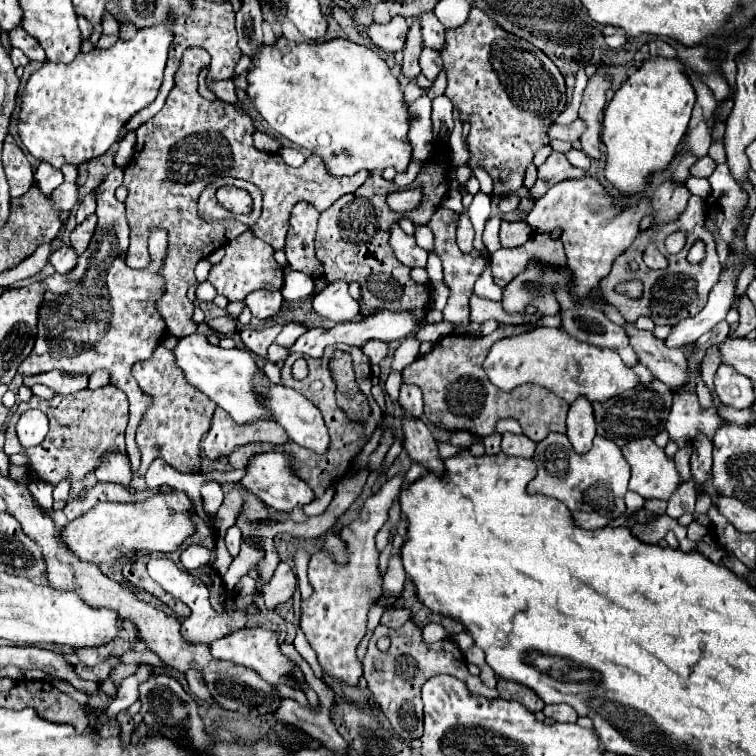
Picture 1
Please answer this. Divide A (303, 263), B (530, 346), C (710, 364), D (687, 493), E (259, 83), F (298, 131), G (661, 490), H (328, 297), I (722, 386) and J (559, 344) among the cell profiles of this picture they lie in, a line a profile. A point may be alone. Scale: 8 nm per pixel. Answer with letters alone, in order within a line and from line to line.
A
B J
C
D
E F
G
H
I

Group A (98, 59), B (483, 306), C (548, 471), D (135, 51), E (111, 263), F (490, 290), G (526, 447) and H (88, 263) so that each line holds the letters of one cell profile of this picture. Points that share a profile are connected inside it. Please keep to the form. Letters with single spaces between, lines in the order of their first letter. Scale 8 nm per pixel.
A D
B
C
E H
F
G

